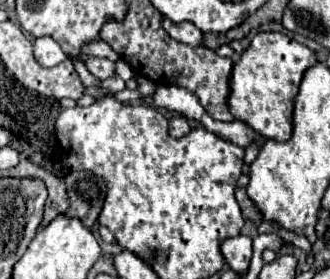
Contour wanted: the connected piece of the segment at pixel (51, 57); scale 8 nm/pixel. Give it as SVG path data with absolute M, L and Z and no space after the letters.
M39 37L33 43L33 53L39 65L43 67L55 67L61 61L67 59L67 55L63 53L63 49L59 47L57 41L53 41L51 37Z

